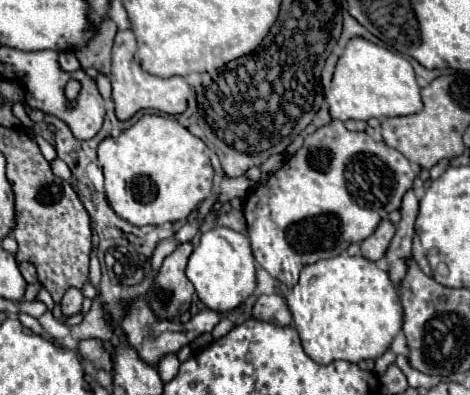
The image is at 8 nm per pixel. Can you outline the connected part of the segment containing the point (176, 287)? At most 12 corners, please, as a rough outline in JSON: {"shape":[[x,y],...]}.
{"shape":[[190,242],[164,258],[148,306],[158,320],[178,320],[192,302],[184,274]]}

